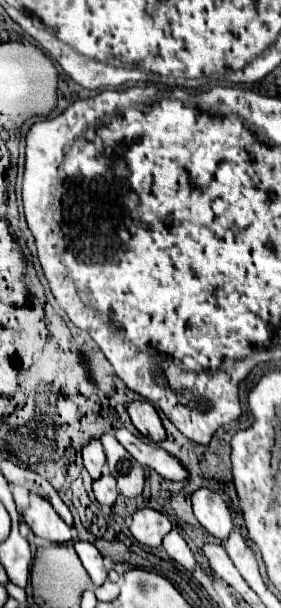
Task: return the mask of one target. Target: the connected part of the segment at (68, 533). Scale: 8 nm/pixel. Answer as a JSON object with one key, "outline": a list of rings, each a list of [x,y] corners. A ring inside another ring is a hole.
{"outline":[[[31,495],[31,505],[23,511],[23,517],[31,531],[53,543],[67,543],[73,539],[73,529],[59,517],[51,503],[39,495]]]}

